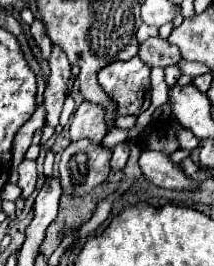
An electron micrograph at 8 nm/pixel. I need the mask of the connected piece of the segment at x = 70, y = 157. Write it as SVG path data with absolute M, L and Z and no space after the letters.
M87 139L71 143L59 161L63 193L85 195L101 185L111 171L109 161L111 151L97 143L89 143Z

